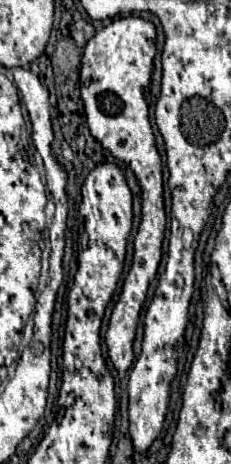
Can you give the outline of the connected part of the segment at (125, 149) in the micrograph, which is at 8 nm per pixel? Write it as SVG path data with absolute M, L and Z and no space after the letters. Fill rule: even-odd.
M119 17L113 19L109 25L105 25L85 47L85 55L83 55L83 63L81 63L81 99L85 105L85 115L87 115L87 125L91 135L95 135L95 139L113 153L115 159L123 161L127 167L133 169L133 173L137 175L141 189L143 189L143 211L141 211L141 225L135 237L135 253L133 253L133 263L131 269L125 277L123 289L121 289L121 297L113 307L113 315L109 319L109 327L107 327L107 349L109 349L109 357L115 365L115 369L119 373L125 373L135 355L133 355L133 339L135 339L135 329L139 323L139 313L141 307L145 303L147 297L147 289L149 283L155 279L157 275L157 267L161 261L161 243L165 237L165 225L167 225L167 215L165 215L165 203L163 203L163 163L161 163L161 155L157 151L157 143L155 143L155 135L151 129L151 121L149 121L149 87L151 87L151 75L153 75L153 57L157 53L157 31L155 25L151 21L145 21L141 17ZM93 77L93 81L87 85L87 79Z

